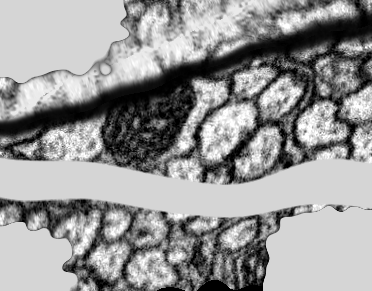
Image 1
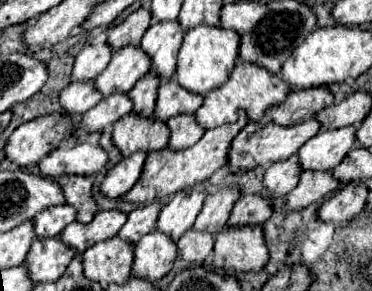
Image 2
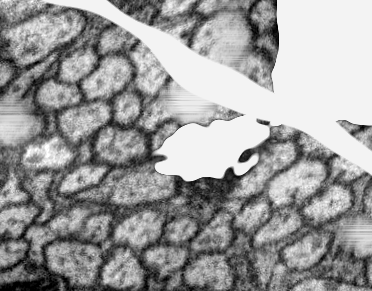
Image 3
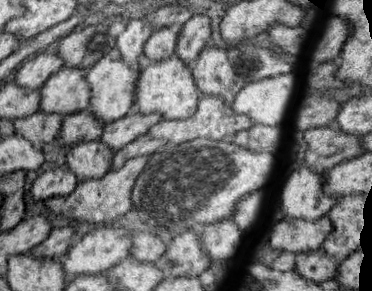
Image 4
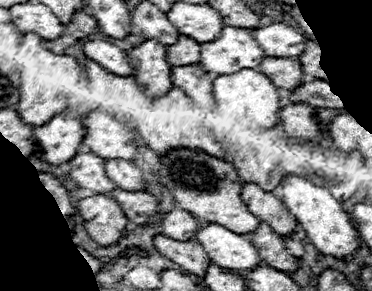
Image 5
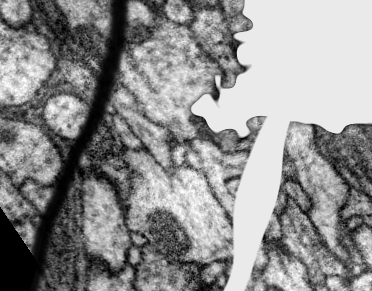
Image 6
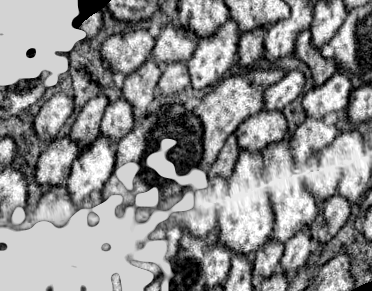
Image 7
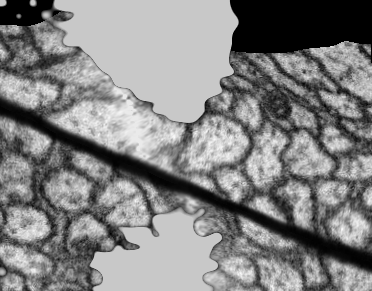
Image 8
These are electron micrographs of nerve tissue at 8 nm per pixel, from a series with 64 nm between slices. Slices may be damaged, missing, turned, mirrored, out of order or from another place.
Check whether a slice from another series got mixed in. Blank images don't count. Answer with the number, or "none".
6

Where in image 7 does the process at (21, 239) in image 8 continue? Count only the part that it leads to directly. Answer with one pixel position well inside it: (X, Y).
(5, 191)

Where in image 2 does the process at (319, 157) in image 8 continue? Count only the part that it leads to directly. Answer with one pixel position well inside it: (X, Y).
(128, 64)

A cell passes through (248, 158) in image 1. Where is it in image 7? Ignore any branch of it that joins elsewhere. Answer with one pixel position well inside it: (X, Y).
(53, 164)

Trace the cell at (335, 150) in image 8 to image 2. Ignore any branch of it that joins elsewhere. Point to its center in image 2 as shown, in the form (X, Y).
(90, 62)

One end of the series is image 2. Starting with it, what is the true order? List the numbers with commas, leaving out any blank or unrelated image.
2, 5, 3, 7, 4, 1, 8

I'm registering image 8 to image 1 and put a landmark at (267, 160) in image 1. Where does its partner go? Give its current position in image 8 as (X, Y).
(74, 240)

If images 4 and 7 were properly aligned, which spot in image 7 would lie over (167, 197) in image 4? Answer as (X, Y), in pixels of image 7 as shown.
(175, 126)

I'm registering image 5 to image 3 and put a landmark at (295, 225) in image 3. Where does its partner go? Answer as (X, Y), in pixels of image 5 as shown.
(183, 264)

